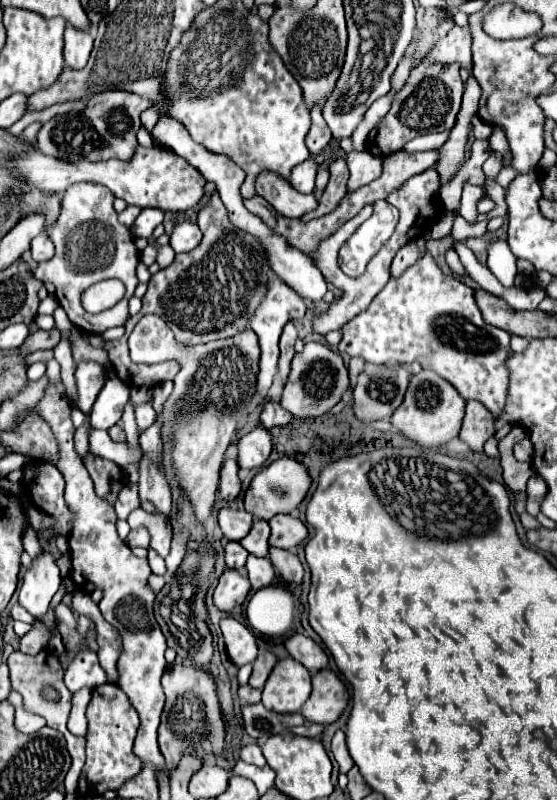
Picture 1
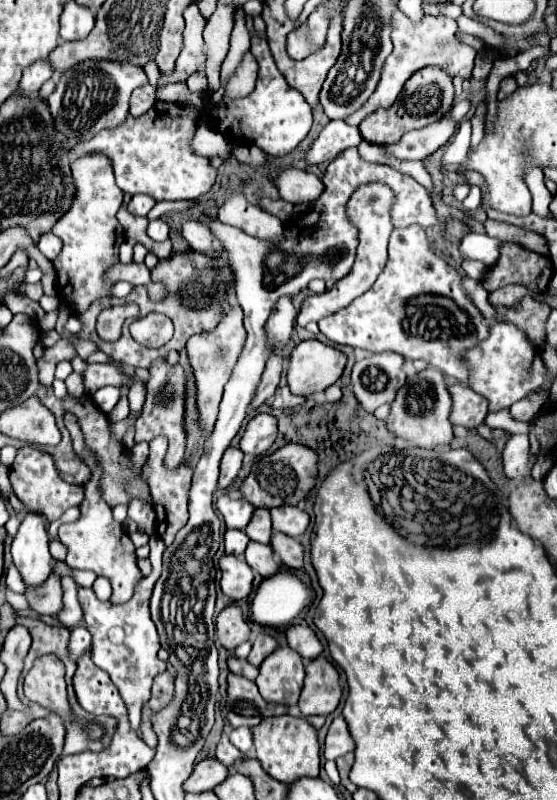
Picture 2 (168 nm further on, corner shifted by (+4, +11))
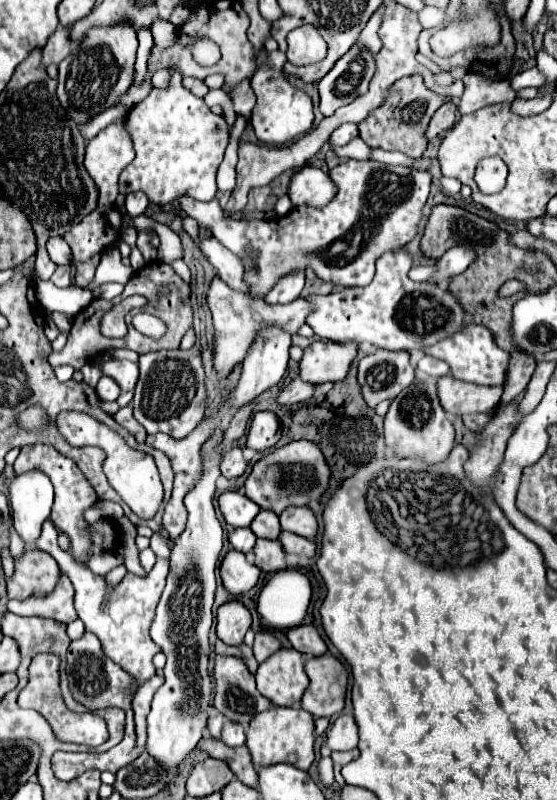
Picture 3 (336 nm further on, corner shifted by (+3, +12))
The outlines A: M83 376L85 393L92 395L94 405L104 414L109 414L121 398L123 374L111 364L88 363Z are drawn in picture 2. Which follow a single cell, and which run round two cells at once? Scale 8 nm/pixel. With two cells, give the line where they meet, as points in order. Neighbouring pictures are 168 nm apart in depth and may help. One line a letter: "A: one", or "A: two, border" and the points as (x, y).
A: two, border (120, 387), (118, 385), (106, 384), (100, 387), (93, 395)

